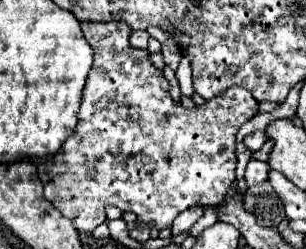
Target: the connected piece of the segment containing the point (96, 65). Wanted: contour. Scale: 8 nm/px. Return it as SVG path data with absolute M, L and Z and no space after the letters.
M122 20L120 22L110 22L110 24L106 24L106 22L82 22L82 32L86 34L86 40L94 50L94 62L92 62L92 70L90 70L88 80L86 80L84 90L82 90L82 104L80 104L78 124L74 128L74 134L62 144L62 148L52 158L46 158L42 164L38 164L38 174L40 174L40 180L44 184L46 200L50 200L80 232L92 232L96 226L100 226L106 220L104 208L108 204L120 208L122 212L130 210L138 216L140 222L152 224L156 230L164 230L164 228L170 228L172 220L180 212L184 212L186 208L190 208L190 206L208 206L208 204L214 204L218 200L224 200L228 188L232 186L232 182L236 178L234 176L234 168L236 168L236 154L234 154L236 134L238 134L240 126L244 122L248 122L250 118L254 118L254 114L258 110L258 102L254 100L254 96L246 88L228 88L226 92L220 92L218 96L214 96L214 100L206 100L202 106L196 106L194 110L188 110L188 108L184 108L182 104L178 104L170 98L170 90L168 90L170 82L164 78L162 70L158 70L148 60L148 50L138 50L138 48L130 46L128 38L130 38L132 28L126 28L126 24L122 24Z

